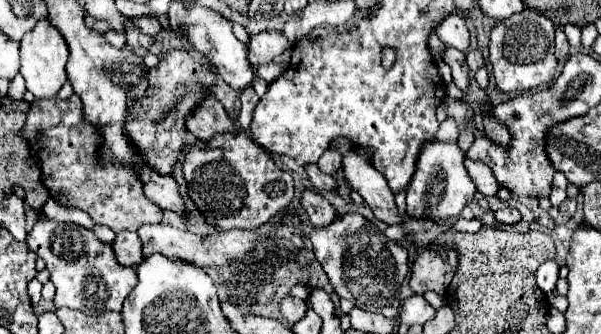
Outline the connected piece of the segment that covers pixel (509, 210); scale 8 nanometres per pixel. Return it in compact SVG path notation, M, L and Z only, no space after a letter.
M503 207L503 209L499 209L499 211L495 213L495 217L497 217L497 221L503 221L503 223L517 223L517 221L521 219L519 211L513 209L513 207Z

